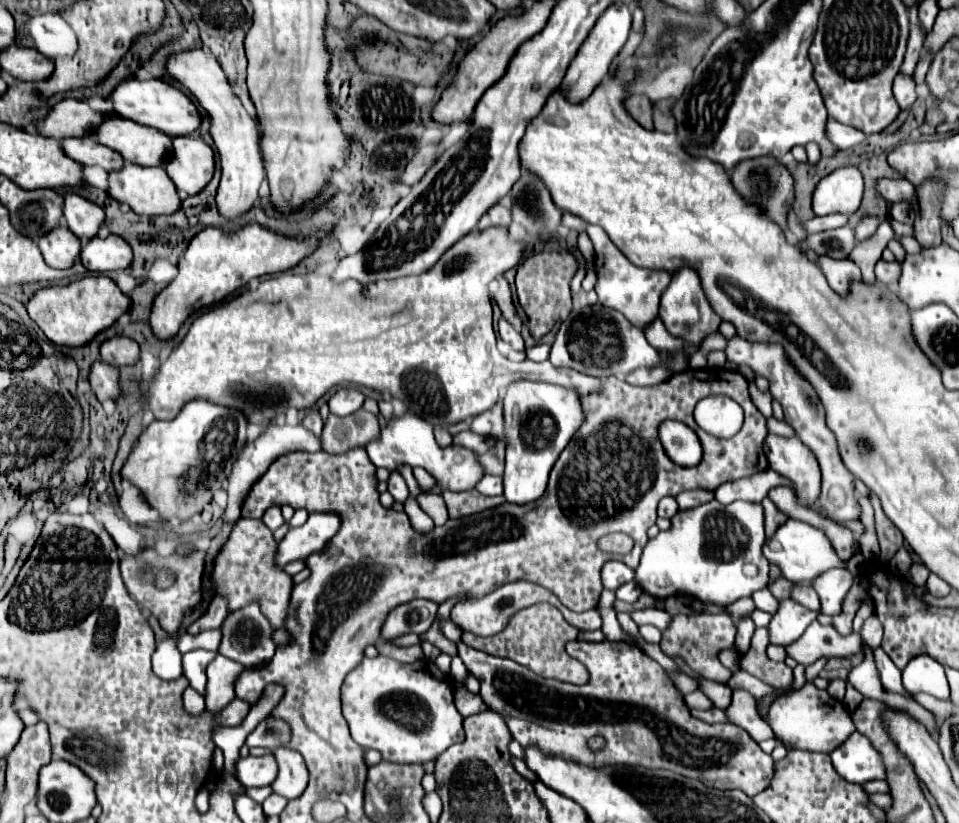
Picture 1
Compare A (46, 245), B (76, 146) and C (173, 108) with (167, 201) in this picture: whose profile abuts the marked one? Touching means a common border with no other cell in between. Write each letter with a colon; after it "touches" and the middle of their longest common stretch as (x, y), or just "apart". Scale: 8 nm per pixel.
A: apart
B: touches (118, 169)
C: apart

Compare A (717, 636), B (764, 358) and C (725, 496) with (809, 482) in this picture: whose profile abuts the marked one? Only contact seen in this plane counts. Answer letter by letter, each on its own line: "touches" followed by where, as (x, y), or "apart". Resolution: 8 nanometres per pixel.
A: apart
B: touches (817, 461)
C: touches (781, 475)

